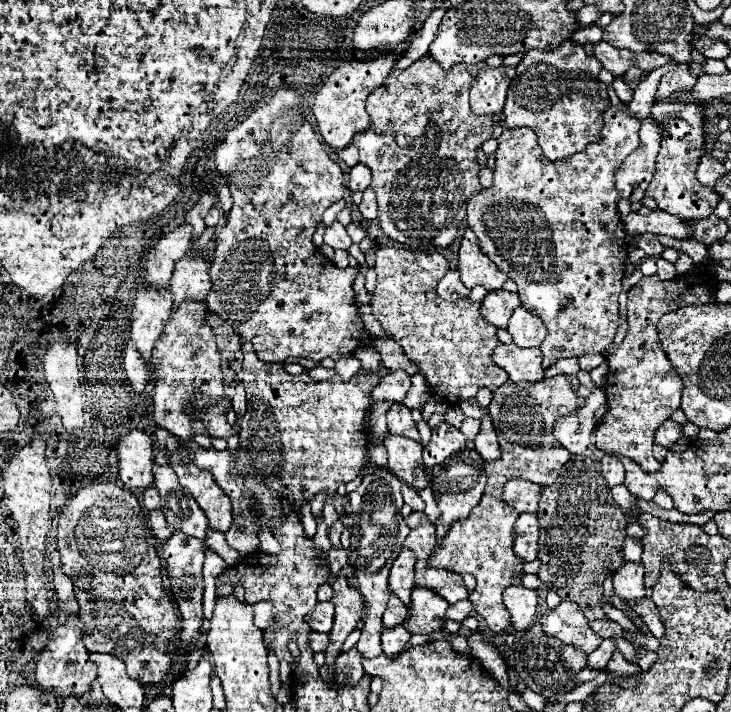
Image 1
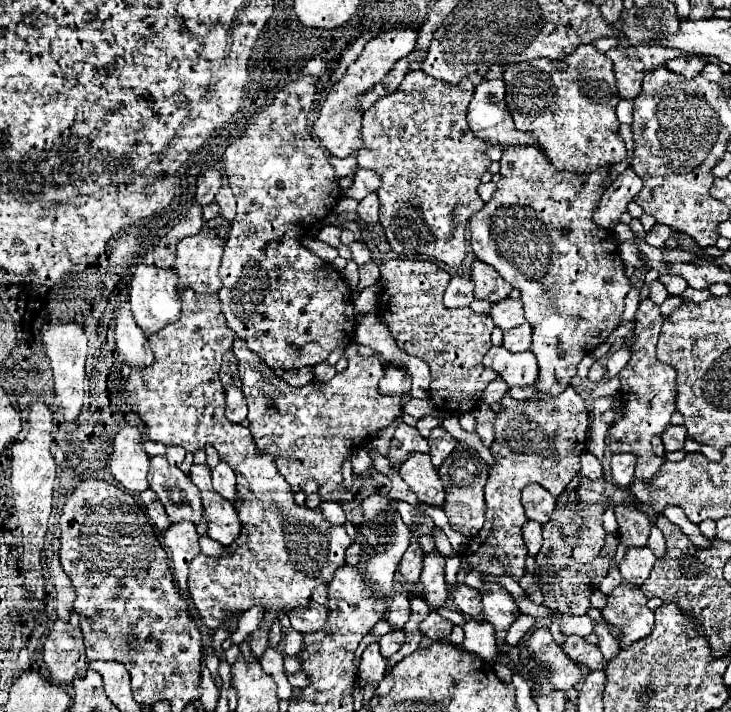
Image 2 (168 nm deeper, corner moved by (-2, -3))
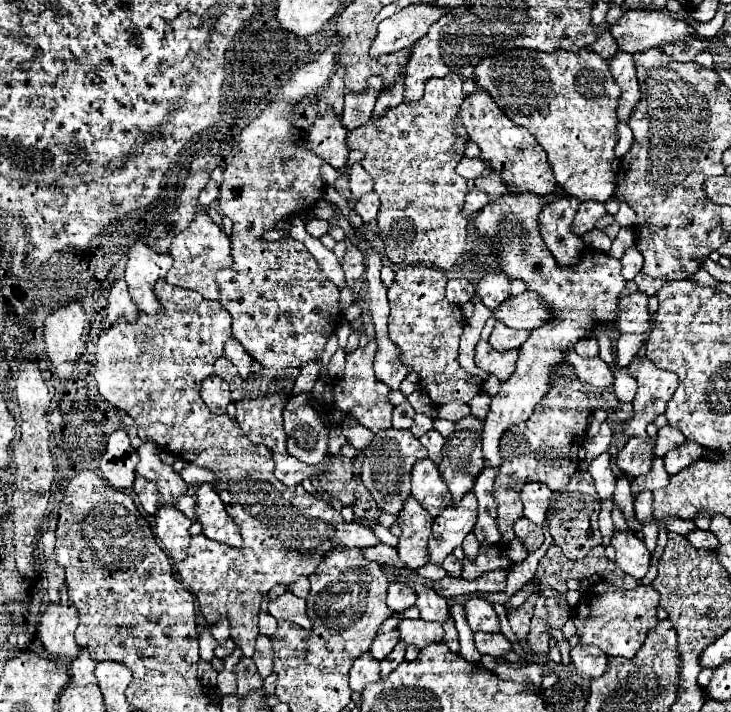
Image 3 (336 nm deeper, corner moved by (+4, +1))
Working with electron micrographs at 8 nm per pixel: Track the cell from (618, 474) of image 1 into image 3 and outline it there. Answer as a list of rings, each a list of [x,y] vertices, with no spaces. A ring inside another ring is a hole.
[[[630,438],[628,444],[618,452],[616,466],[626,476],[636,478],[652,470],[652,460],[654,460],[654,444],[650,440]]]

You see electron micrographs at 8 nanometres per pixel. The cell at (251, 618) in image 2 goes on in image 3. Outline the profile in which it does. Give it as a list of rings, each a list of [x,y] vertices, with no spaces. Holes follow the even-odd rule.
[[[227,618],[218,620],[216,624],[210,627],[210,631],[212,636],[216,638],[216,642],[222,646],[230,636],[230,624],[228,624]]]

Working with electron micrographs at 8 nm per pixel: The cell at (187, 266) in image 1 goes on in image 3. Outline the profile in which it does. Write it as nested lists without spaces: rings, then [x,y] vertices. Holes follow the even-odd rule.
[[[204,210],[196,212],[196,216],[190,222],[190,226],[186,230],[182,230],[172,240],[170,254],[174,258],[174,264],[172,264],[172,268],[166,274],[166,282],[168,284],[180,286],[180,288],[188,288],[188,290],[196,290],[208,300],[218,300],[220,298],[214,274],[218,270],[222,270],[222,268],[232,268],[230,238],[224,234],[222,224],[214,224]]]

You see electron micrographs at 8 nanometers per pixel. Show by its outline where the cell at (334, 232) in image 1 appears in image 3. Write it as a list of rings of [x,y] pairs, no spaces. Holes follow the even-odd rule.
[[[310,218],[310,220],[306,220],[304,222],[306,224],[306,230],[308,230],[308,234],[310,236],[314,236],[314,238],[320,238],[320,236],[324,236],[326,232],[328,232],[328,222],[326,220],[320,220],[320,218]]]

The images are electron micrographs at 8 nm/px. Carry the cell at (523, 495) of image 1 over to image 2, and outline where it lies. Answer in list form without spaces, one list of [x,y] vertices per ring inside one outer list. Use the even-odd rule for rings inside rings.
[[[528,484],[522,490],[522,504],[524,504],[528,520],[546,524],[546,520],[550,518],[552,510],[556,506],[556,498],[540,484]]]

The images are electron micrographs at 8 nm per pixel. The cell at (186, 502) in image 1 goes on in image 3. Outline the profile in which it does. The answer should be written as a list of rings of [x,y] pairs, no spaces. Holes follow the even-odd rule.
[[[152,442],[142,444],[136,450],[140,462],[136,466],[136,472],[146,476],[148,480],[152,480],[158,490],[160,490],[160,502],[164,504],[172,504],[172,500],[176,500],[178,496],[186,494],[188,484],[180,478],[178,472],[172,470],[170,464],[164,464],[160,460],[160,448]]]

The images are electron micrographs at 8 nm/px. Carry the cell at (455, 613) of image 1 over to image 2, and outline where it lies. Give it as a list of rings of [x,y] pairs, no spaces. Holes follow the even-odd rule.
[[[430,612],[428,618],[420,624],[420,632],[422,632],[424,636],[432,638],[432,640],[440,640],[440,638],[450,636],[452,628],[454,628],[454,624],[452,624],[450,620],[446,620],[446,618],[442,618],[442,616],[436,614],[436,612]]]

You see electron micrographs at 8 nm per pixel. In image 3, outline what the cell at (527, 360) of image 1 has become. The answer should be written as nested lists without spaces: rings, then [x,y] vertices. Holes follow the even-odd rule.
[[[480,340],[476,344],[476,356],[474,362],[478,368],[486,370],[488,374],[498,376],[498,380],[508,380],[510,374],[514,372],[514,364],[518,358],[518,350],[508,350],[508,352],[498,352],[490,346],[490,342]]]

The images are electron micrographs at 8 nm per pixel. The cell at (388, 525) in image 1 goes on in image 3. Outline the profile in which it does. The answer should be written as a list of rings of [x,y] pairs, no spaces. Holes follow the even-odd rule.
[[[366,652],[354,662],[350,670],[350,688],[354,692],[362,692],[366,684],[376,682],[378,678],[380,678],[380,664],[372,658],[370,652]]]

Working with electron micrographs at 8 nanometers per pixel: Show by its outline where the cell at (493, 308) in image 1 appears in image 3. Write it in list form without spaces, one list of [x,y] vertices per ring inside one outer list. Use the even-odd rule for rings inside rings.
[[[526,290],[520,296],[508,298],[494,314],[500,322],[504,322],[510,328],[540,328],[546,320],[552,318],[552,312],[548,312],[548,306],[540,296],[532,290]]]

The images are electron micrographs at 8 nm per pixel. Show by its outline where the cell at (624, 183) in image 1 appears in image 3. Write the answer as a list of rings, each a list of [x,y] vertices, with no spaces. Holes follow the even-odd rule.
[[[582,202],[578,212],[576,212],[576,220],[572,222],[572,232],[576,232],[576,236],[584,236],[586,232],[590,232],[596,224],[596,220],[600,220],[606,214],[606,208],[602,202]]]

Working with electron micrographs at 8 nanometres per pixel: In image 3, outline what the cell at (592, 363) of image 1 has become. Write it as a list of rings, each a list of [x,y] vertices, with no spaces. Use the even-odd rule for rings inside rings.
[[[574,348],[564,358],[574,368],[580,382],[600,386],[600,388],[606,388],[606,386],[614,384],[614,374],[612,374],[612,370],[608,368],[608,364],[602,358],[580,358],[574,352]]]

